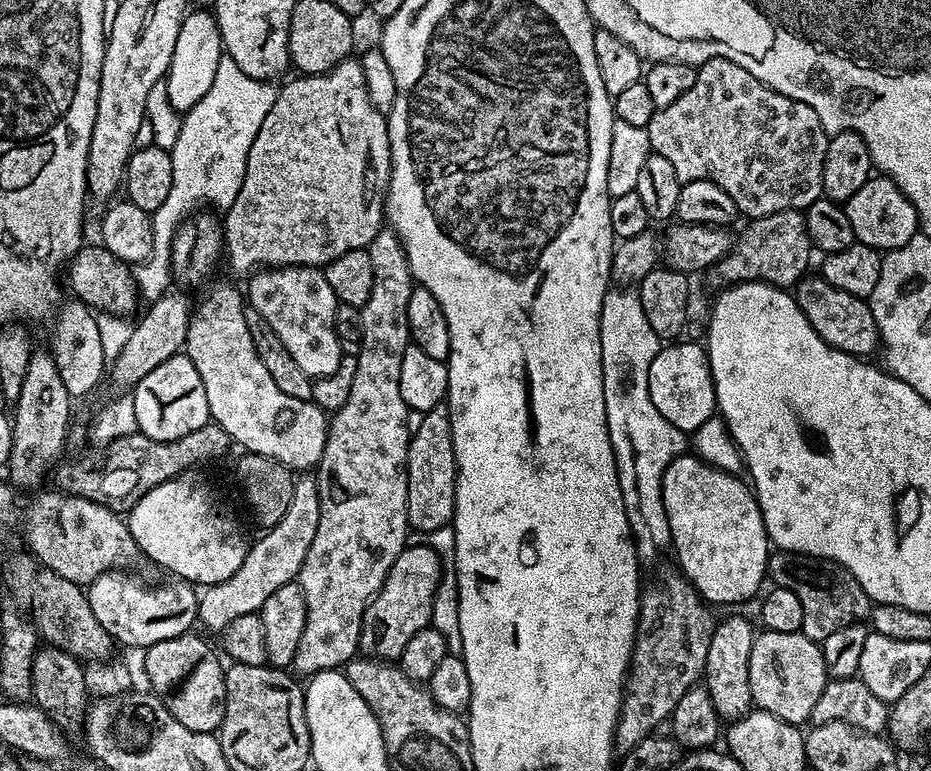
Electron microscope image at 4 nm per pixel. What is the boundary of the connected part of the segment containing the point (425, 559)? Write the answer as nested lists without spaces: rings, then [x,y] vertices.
[[[427,542],[409,543],[398,554],[394,566],[386,574],[386,582],[380,593],[368,603],[362,618],[360,652],[381,662],[399,661],[406,642],[418,634],[418,630],[429,627],[432,622],[432,599],[440,585],[442,557]]]

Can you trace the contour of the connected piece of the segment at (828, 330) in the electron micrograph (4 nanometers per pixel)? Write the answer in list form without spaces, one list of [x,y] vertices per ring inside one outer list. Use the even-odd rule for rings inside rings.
[[[812,274],[795,285],[794,295],[802,314],[806,314],[806,322],[818,330],[818,338],[830,346],[851,356],[871,357],[871,352],[881,347],[880,331],[874,322],[874,314],[870,310],[867,299],[846,294],[846,290],[838,290],[830,286],[824,277]]]

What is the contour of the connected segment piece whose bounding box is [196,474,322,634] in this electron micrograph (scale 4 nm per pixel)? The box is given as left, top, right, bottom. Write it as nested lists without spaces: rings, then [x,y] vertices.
[[[312,474],[304,476],[292,485],[292,497],[286,514],[272,528],[267,529],[261,540],[252,540],[246,558],[242,558],[242,566],[234,570],[226,582],[207,585],[199,593],[196,614],[199,623],[213,628],[216,634],[234,622],[234,618],[242,618],[242,614],[257,614],[261,606],[278,590],[278,586],[293,583],[299,577],[302,562],[306,562],[306,554],[310,550],[310,542],[314,542],[314,534],[318,534],[318,518],[322,514],[322,506],[318,498],[316,477]]]

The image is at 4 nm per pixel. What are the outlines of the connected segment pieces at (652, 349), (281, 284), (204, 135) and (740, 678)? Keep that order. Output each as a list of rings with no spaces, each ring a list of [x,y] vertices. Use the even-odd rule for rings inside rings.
[[[628,286],[613,287],[606,294],[606,298],[602,302],[602,314],[600,315],[600,337],[602,338],[602,374],[604,375],[604,393],[606,394],[606,422],[610,430],[610,442],[614,450],[614,458],[616,459],[616,469],[618,470],[618,486],[622,486],[622,506],[626,506],[626,518],[628,525],[632,531],[632,538],[636,541],[636,557],[640,559],[641,565],[648,566],[652,564],[665,551],[666,553],[672,547],[672,535],[670,534],[670,522],[666,522],[666,506],[662,502],[662,478],[666,466],[670,466],[670,462],[674,462],[674,458],[685,455],[687,446],[689,447],[689,437],[682,430],[678,430],[678,426],[674,426],[670,422],[666,422],[666,418],[662,418],[662,414],[658,414],[658,406],[654,406],[654,402],[650,402],[650,386],[648,385],[648,375],[650,374],[650,362],[654,362],[654,358],[659,354],[662,341],[658,334],[654,334],[654,329],[650,326],[650,321],[646,318],[646,310],[642,310],[642,302],[640,301],[639,291],[633,290]]]
[[[261,268],[251,273],[246,283],[246,300],[251,311],[270,322],[270,330],[282,338],[286,350],[290,350],[290,358],[298,362],[307,376],[315,378],[338,370],[342,355],[338,334],[334,334],[338,301],[320,268]]]
[[[225,54],[220,57],[214,83],[210,90],[206,90],[202,102],[183,113],[178,140],[171,150],[174,183],[170,185],[166,202],[151,213],[154,250],[149,260],[134,268],[139,295],[145,301],[151,302],[163,296],[169,291],[171,284],[168,283],[173,283],[172,239],[182,221],[201,206],[226,210],[234,198],[238,198],[238,190],[242,190],[242,178],[246,174],[246,158],[250,158],[250,146],[254,146],[254,138],[258,138],[258,130],[262,130],[262,122],[266,114],[270,114],[270,106],[274,106],[276,93],[277,89],[266,86],[265,81],[242,74],[238,62]]]
[[[728,616],[712,629],[702,684],[708,689],[710,702],[714,702],[714,710],[721,721],[740,720],[746,713],[753,711],[750,694],[750,650],[753,635],[754,627],[744,616]]]

